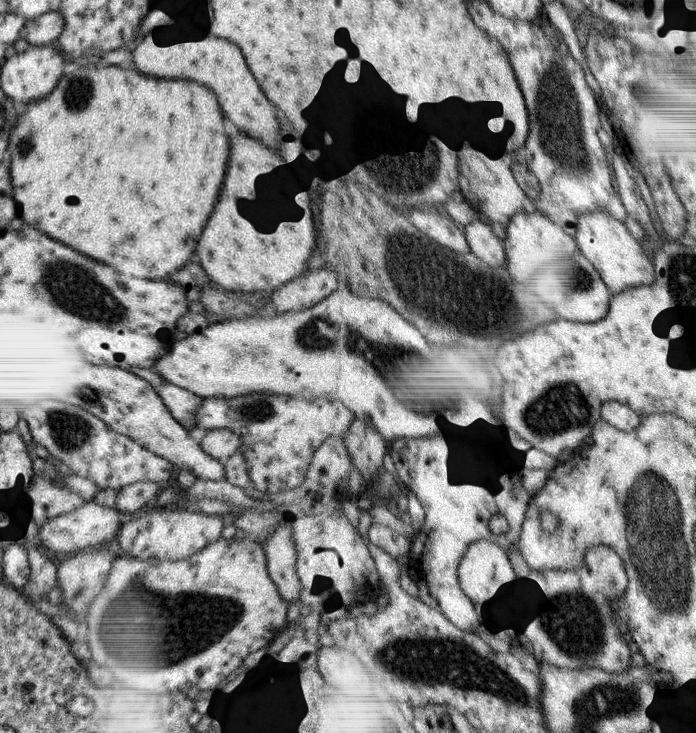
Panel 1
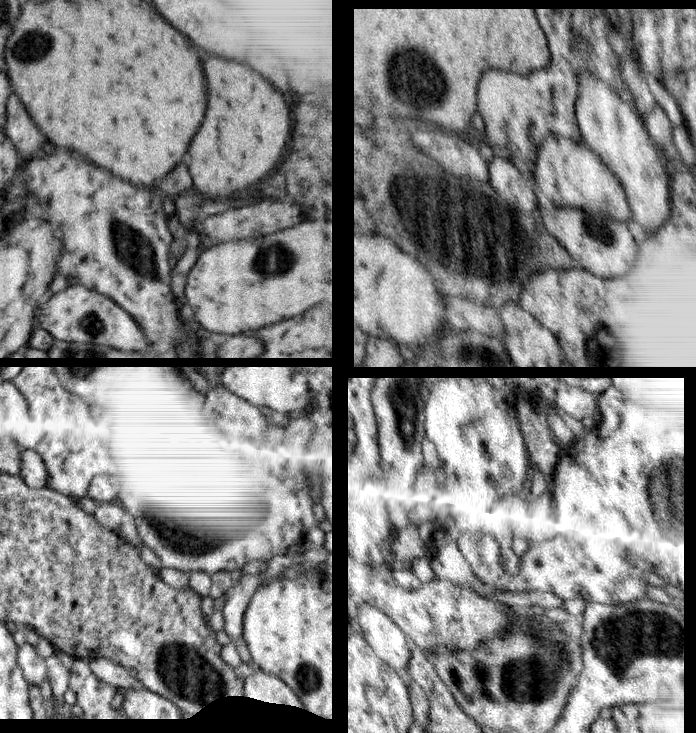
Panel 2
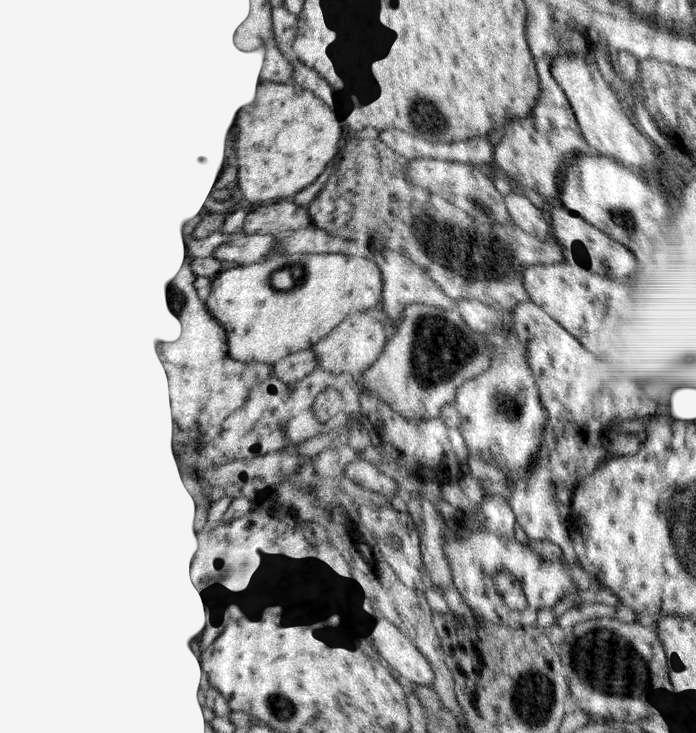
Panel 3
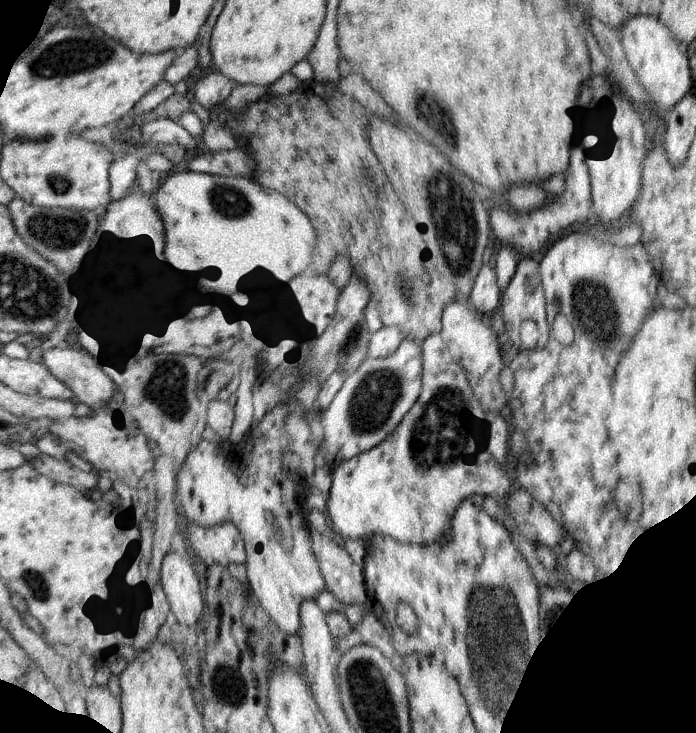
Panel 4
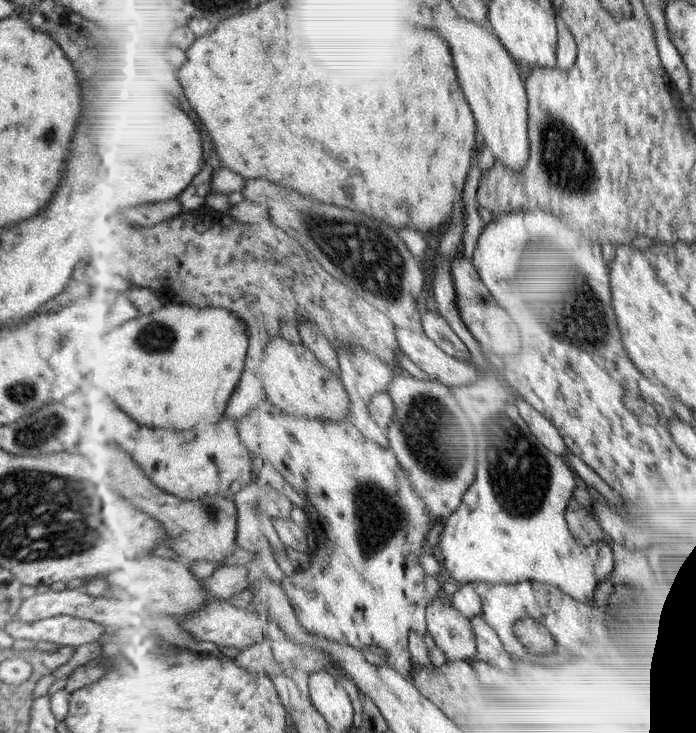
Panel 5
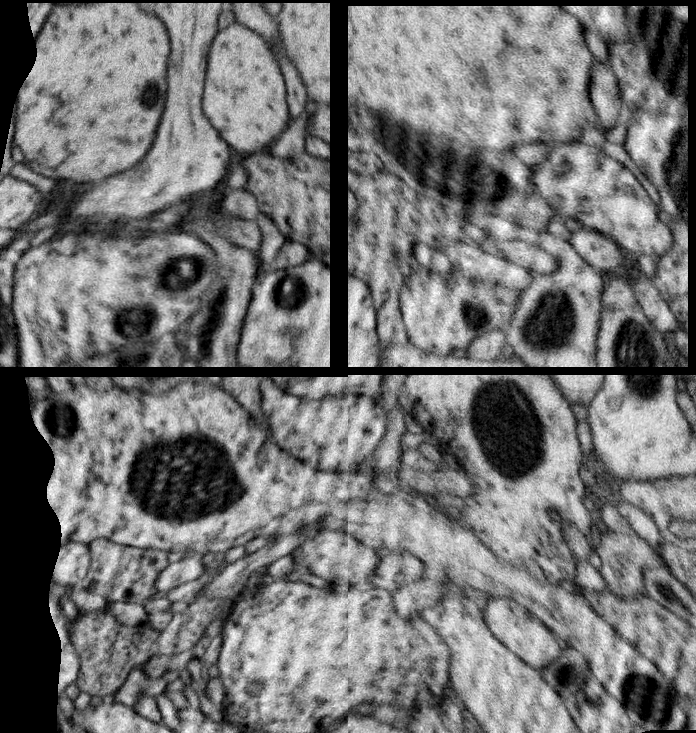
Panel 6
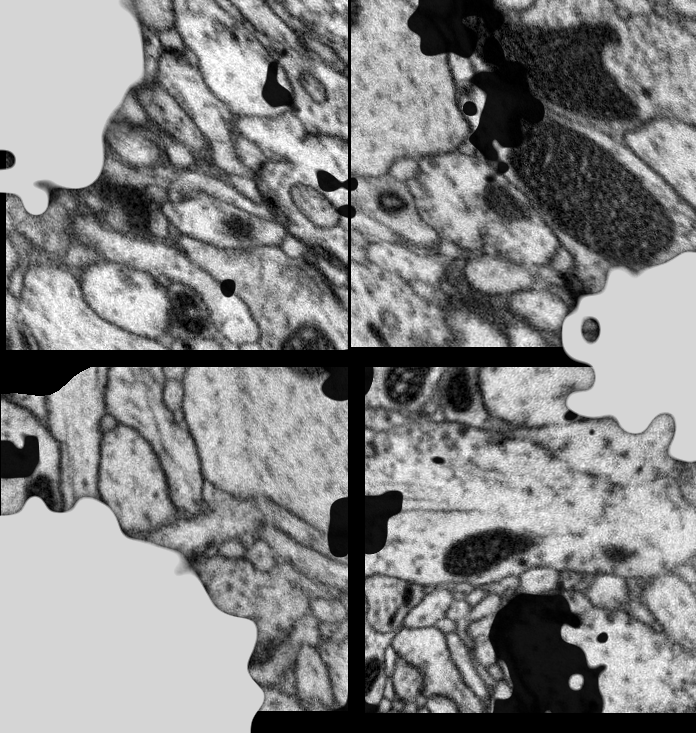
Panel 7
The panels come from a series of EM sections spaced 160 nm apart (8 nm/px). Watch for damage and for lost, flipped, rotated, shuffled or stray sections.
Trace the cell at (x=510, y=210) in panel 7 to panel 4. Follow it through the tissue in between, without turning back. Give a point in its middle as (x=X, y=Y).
(x=523, y=298)

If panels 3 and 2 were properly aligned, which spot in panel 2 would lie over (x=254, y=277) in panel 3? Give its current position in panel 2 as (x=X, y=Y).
(x=222, y=263)

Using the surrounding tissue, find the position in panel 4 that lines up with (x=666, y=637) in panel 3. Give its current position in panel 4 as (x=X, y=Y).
(x=427, y=701)

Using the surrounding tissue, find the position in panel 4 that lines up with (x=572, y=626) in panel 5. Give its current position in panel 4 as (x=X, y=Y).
(x=444, y=619)

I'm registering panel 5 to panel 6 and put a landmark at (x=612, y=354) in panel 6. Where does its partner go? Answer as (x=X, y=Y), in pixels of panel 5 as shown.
(x=498, y=463)

